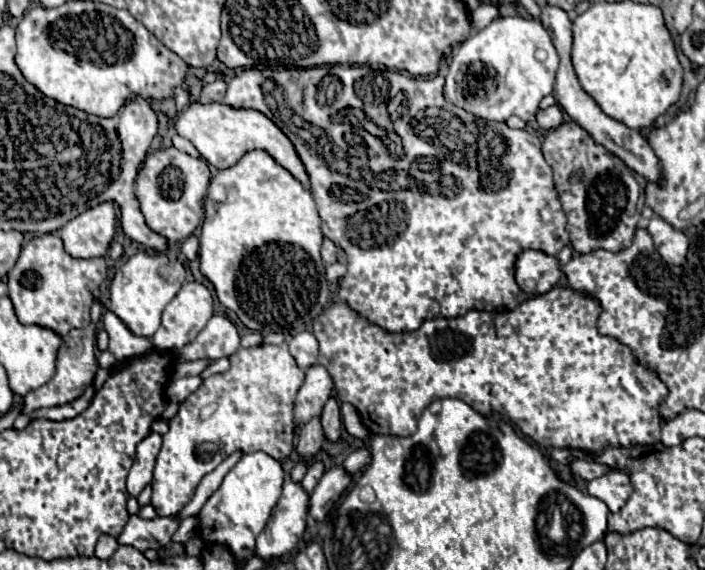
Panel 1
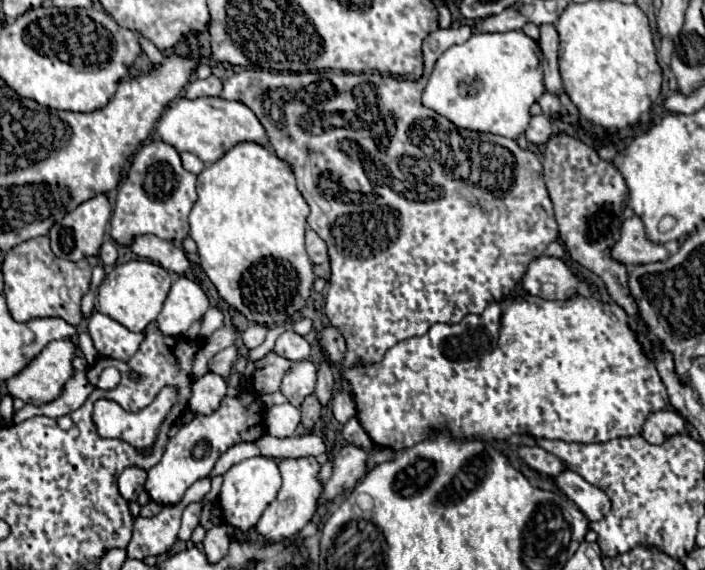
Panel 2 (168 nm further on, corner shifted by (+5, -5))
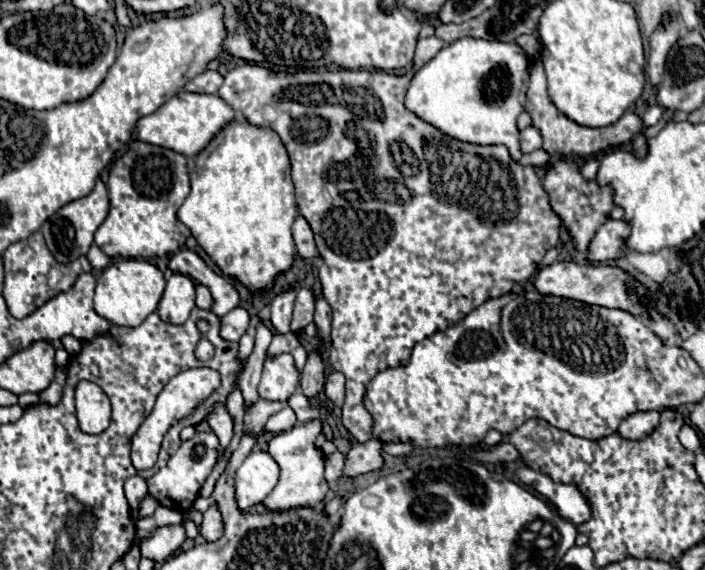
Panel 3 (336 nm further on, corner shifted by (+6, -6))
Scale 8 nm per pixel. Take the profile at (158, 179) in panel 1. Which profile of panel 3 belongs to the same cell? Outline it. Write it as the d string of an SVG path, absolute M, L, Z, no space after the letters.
M132 141L110 167L108 193L110 213L96 229L94 243L110 257L124 259L154 259L176 253L190 237L190 229L176 217L180 203L188 197L190 179L186 157L142 141Z

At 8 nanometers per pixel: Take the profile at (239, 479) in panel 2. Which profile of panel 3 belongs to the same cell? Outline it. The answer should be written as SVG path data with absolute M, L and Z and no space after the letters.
M252 451L236 471L236 501L242 511L262 503L278 483L280 467L266 451Z

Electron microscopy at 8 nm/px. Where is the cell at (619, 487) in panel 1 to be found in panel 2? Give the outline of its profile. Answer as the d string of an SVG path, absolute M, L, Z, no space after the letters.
M571 470L561 472L561 474L557 476L557 486L559 486L559 488L567 494L567 498L573 500L573 502L577 504L577 508L583 510L583 512L587 514L587 518L593 520L593 522L595 522L597 518L607 516L609 510L611 510L611 500L609 500L609 496L607 496L601 488L585 482L585 478L581 478L579 474L575 474L575 472L571 472Z

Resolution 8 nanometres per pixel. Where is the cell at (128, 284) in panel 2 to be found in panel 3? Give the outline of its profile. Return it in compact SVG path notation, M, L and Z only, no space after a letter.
M120 259L108 265L96 281L94 309L100 317L108 319L114 325L138 327L152 311L156 311L158 301L164 293L164 275L162 271L144 259Z

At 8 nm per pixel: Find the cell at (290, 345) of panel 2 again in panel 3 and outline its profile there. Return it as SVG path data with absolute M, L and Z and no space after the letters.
M288 287L282 293L278 293L272 303L270 303L270 311L272 311L272 327L276 333L288 333L290 331L290 319L292 319L292 307L294 307L294 299L296 299L296 289Z

